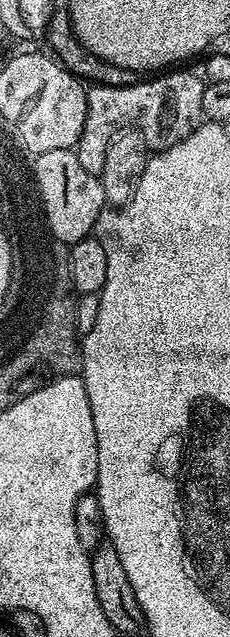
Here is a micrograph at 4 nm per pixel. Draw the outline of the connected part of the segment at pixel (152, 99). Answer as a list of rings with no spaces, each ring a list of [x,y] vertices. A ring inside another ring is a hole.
[[[164,73],[159,77],[148,77],[129,87],[92,85],[87,88],[86,121],[82,124],[82,137],[76,139],[74,148],[78,161],[81,163],[82,169],[86,169],[86,173],[97,177],[103,173],[106,149],[117,131],[121,129],[138,125],[139,130],[144,133],[144,138],[152,145],[160,142],[160,144],[168,145],[180,143],[184,139],[185,133],[196,130],[202,119],[201,112],[204,110],[202,97],[205,84],[203,82],[192,83],[192,79],[188,75],[168,74],[172,73]],[[172,98],[176,98],[184,106],[184,119],[178,120],[177,123],[164,123],[164,106],[167,105],[168,99]]]

